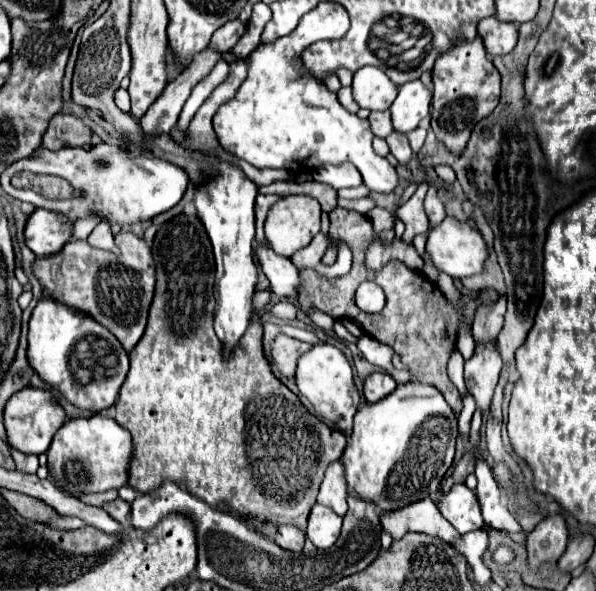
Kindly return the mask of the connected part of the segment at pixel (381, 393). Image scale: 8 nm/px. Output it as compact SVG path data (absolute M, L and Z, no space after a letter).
M375 372L365 380L363 394L365 394L365 400L369 404L373 404L373 402L379 402L385 396L389 396L395 388L397 388L397 382L393 380L393 376L389 376L387 372Z

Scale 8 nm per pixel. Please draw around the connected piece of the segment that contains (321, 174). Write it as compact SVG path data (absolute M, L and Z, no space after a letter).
M341 164L341 166L321 166L313 172L313 180L323 182L333 186L335 190L341 188L353 188L353 186L361 186L361 174L357 172L357 168L353 164Z

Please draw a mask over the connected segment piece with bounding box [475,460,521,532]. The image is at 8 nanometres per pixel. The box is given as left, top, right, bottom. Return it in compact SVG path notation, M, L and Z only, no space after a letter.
M477 460L475 464L475 476L477 476L477 500L481 506L481 514L485 524L499 528L499 530L507 530L507 532L521 532L517 520L511 518L511 514L501 502L501 494L491 468L487 466L487 462Z

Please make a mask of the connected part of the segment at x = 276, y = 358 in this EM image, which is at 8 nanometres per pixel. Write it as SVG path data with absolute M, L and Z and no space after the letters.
M279 334L273 340L273 346L271 346L271 362L283 378L293 378L297 358L309 348L311 348L311 344L305 344L305 342L299 342L299 340L293 340L293 338L287 338L287 336Z

